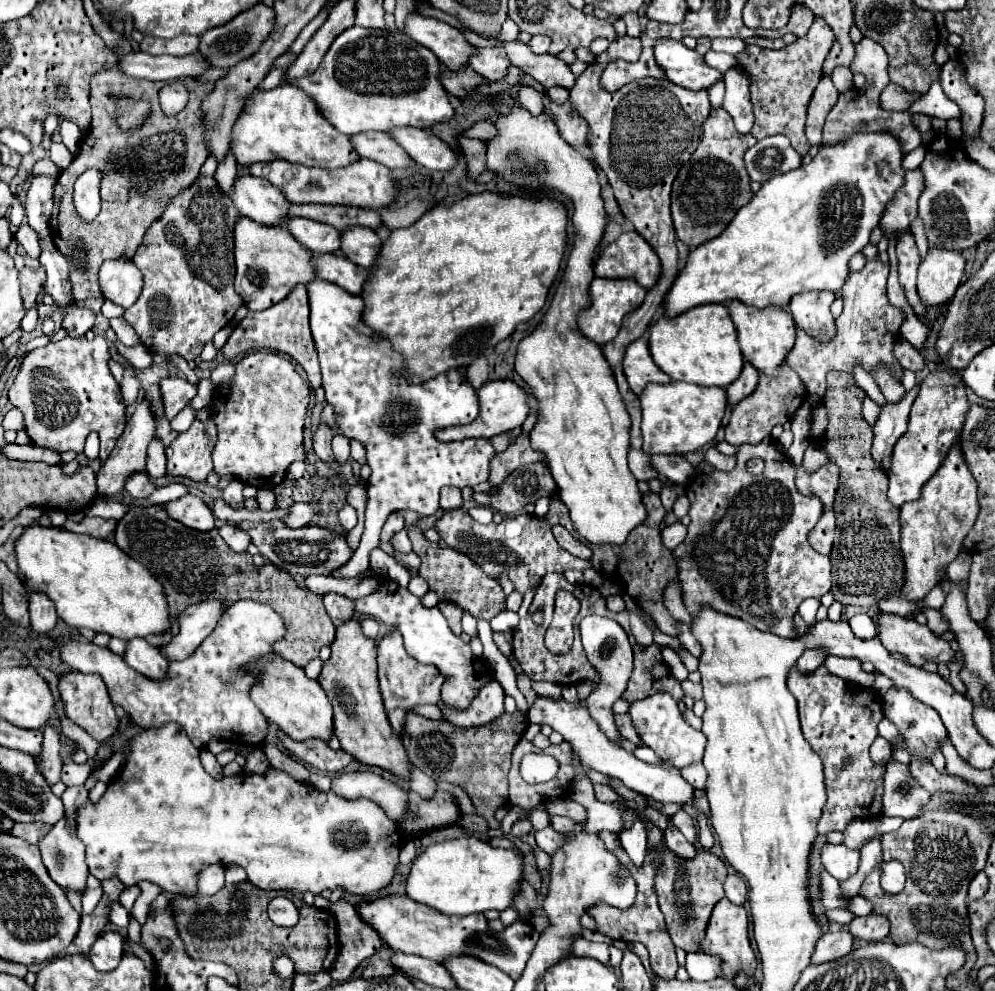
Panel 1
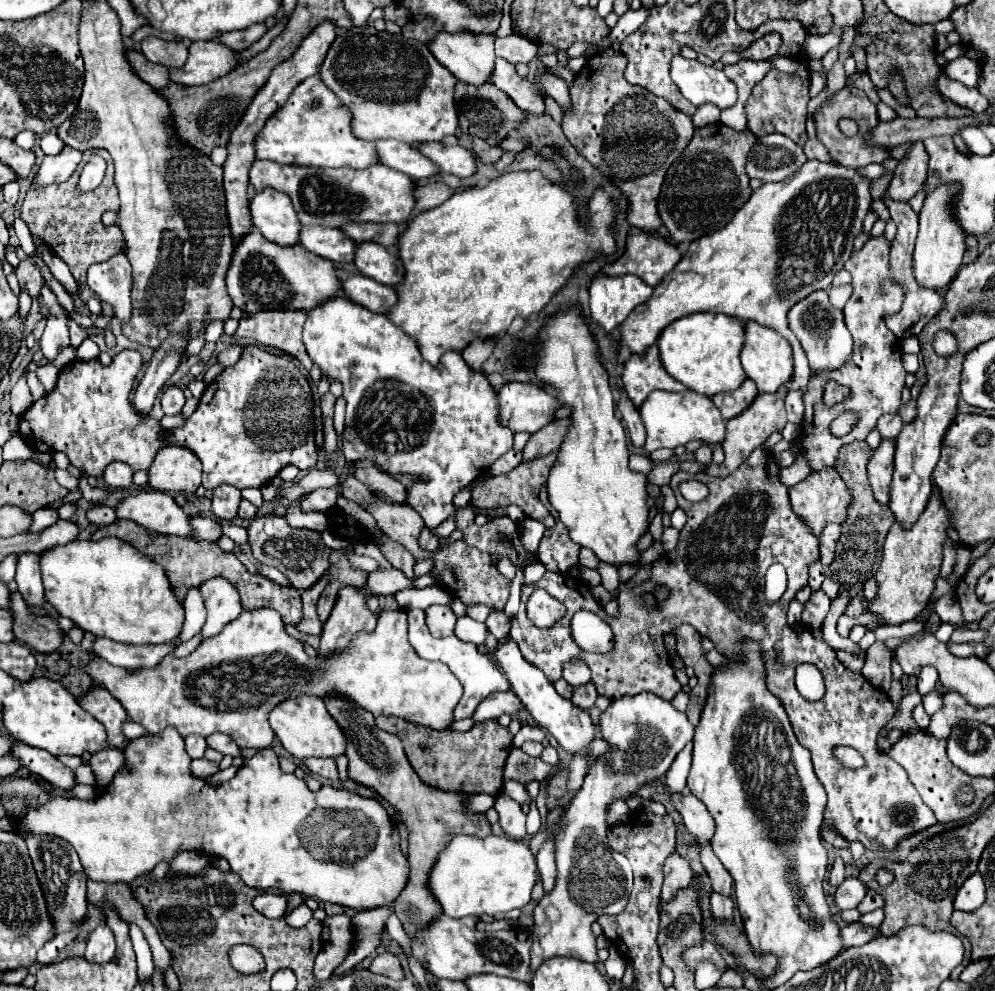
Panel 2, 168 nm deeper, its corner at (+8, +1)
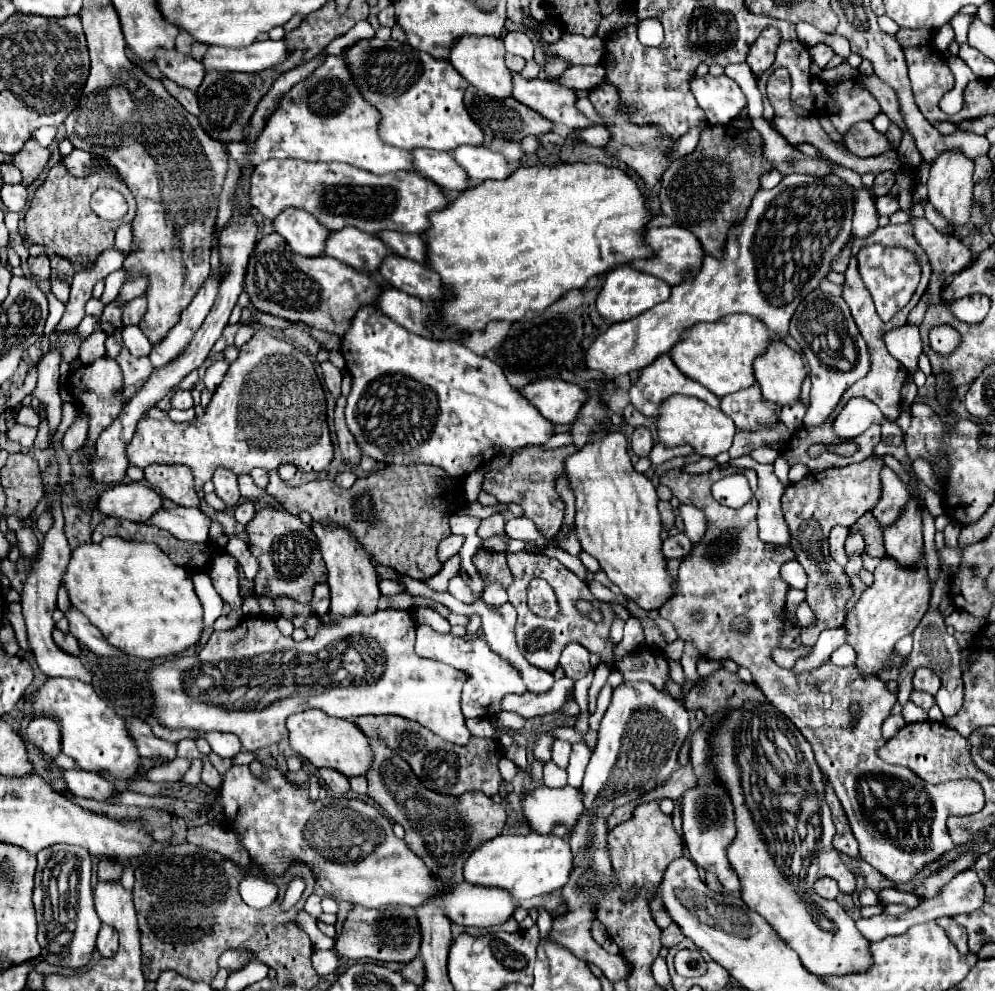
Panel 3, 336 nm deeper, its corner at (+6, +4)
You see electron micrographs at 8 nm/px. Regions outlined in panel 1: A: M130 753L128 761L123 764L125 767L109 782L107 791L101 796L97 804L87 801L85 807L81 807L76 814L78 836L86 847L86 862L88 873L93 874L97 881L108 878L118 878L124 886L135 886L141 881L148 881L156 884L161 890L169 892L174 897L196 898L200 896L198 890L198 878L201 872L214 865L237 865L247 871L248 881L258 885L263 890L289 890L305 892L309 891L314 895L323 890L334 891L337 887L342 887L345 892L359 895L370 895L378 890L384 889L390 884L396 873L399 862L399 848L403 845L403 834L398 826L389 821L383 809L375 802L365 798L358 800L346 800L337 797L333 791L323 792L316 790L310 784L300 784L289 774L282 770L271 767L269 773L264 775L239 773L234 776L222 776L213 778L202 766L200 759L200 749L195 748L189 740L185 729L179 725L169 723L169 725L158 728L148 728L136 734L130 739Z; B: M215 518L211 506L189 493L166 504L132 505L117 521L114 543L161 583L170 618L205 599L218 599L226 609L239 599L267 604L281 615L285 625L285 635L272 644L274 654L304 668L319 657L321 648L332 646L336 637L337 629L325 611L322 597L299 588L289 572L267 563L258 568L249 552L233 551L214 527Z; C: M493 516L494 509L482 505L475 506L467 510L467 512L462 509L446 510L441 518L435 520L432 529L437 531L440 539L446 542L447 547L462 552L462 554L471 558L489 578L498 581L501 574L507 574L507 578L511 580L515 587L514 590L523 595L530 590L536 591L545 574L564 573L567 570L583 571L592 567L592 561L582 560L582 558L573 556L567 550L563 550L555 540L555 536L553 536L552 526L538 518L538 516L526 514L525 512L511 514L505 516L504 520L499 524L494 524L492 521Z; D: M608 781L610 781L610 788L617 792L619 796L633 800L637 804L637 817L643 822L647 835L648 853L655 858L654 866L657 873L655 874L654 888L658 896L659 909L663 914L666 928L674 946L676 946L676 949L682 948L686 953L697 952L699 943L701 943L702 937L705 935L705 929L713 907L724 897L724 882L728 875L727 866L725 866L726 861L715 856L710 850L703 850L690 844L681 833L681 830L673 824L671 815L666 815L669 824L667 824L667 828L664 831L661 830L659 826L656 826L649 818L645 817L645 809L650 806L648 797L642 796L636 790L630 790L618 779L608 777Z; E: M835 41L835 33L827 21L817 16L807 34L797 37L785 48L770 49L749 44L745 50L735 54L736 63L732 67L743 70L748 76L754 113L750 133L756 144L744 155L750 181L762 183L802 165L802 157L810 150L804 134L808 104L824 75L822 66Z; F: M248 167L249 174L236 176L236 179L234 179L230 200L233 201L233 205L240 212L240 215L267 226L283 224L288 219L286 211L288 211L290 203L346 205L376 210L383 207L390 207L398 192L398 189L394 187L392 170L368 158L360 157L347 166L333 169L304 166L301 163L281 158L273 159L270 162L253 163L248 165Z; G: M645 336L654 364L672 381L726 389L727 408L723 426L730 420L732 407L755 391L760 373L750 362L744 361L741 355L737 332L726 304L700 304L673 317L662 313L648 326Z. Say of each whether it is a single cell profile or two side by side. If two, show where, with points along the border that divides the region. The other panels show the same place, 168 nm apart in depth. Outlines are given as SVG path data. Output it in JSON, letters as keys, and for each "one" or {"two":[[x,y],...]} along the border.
{"A":"one","B":{"two":[[165,504],[164,507],[168,513],[184,525],[198,530],[207,530],[213,527]]},"C":{"two":[[466,512],[481,523],[485,524],[492,521]]},"D":{"two":[[664,831],[664,843],[679,856],[691,857],[698,847]]},"E":{"two":[[756,141],[765,136],[781,134],[801,157]]},"F":{"two":[[249,173],[267,179],[290,202]]},"G":{"two":[[744,361],[739,375],[726,389]]}}

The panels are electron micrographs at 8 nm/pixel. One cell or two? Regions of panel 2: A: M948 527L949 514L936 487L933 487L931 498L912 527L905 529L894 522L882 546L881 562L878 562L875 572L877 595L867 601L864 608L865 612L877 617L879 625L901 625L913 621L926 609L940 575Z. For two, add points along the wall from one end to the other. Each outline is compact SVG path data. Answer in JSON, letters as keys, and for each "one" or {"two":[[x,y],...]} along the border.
{"A":"one"}

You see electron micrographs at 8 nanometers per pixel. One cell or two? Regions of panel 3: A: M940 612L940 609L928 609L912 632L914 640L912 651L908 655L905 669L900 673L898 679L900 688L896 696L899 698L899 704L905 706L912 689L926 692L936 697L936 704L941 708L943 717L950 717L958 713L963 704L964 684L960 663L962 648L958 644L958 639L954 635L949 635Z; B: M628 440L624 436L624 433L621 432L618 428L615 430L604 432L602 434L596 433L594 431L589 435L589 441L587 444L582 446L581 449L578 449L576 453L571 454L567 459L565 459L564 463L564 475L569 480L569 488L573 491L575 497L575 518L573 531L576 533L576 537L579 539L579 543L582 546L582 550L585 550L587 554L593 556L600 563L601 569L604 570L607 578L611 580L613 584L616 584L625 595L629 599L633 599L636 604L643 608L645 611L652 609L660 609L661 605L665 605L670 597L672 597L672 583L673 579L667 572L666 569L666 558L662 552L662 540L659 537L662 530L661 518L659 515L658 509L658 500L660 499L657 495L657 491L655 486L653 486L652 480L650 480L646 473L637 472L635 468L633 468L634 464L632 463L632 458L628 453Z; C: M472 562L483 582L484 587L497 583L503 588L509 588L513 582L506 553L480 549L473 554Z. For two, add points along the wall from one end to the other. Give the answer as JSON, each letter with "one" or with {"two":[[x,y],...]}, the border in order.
{"A":{"two":[[912,688],[912,673],[919,666],[926,666],[938,675],[939,689],[936,696]]},"B":"one","C":"one"}

